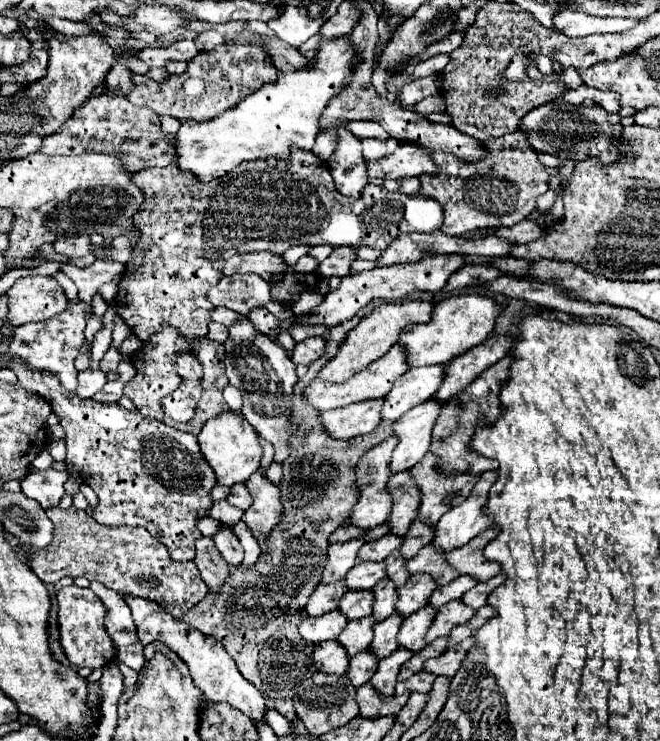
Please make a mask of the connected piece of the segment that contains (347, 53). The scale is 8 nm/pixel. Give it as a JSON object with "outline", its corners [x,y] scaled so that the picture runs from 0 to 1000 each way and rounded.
{"outline":[[[526,47],[498,53],[486,61],[486,66],[480,66],[477,90],[423,99],[417,112],[398,115],[329,161],[311,166],[280,163],[262,188],[265,223],[274,231],[292,233],[298,244],[317,247],[353,231],[368,217],[438,212],[438,196],[444,193],[471,204],[483,179],[483,158],[498,134],[532,109],[532,88],[538,80],[541,69]]]}

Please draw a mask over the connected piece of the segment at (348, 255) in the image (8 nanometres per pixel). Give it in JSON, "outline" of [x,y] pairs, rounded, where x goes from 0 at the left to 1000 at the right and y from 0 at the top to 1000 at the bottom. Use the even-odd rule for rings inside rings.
{"outline":[[[508,336],[483,360],[480,366],[489,371],[489,374],[526,374],[532,371],[532,355],[538,352],[538,339],[535,336]]]}

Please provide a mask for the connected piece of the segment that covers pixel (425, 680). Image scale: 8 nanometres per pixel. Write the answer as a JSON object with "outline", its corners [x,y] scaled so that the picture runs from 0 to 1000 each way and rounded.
{"outline":[[[638,906],[626,914],[620,914],[617,919],[608,919],[602,922],[602,930],[598,935],[602,938],[611,938],[611,935],[626,935],[626,933],[638,933],[638,935],[650,935],[653,933],[653,924],[656,919],[662,916],[659,908],[647,908],[647,906]]]}

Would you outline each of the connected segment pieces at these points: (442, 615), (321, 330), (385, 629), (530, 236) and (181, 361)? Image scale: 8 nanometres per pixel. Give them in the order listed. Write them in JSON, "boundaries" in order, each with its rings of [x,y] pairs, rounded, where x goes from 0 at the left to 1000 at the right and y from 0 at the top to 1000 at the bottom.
{"boundaries":[[[[689,808],[677,816],[671,816],[653,843],[653,849],[647,852],[647,868],[659,865],[662,860],[671,860],[671,857],[680,857],[680,852],[692,843],[702,843],[708,841],[714,833],[720,830],[720,825],[708,816],[702,816],[698,808]]],[[[453,439],[450,449],[441,449],[441,455],[447,460],[459,460],[459,457],[468,457],[468,455],[492,455],[492,452],[495,452],[492,441],[462,441],[462,439]]],[[[595,827],[592,833],[586,833],[583,838],[577,838],[574,843],[568,843],[568,862],[562,868],[562,879],[580,889],[586,884],[592,884],[602,873],[605,873],[605,865],[602,865],[602,852],[608,846],[614,833],[605,833],[605,827]]],[[[795,296],[777,306],[753,306],[750,317],[771,320],[771,325],[783,323],[783,328],[805,328],[805,325],[823,320],[823,309],[814,301],[805,301],[802,296]]],[[[274,476],[271,484],[268,484],[268,490],[265,490],[265,498],[268,498],[268,503],[274,506],[277,514],[295,517],[295,520],[305,517],[308,498],[305,498],[305,493],[298,490],[298,484],[289,476]]]]}

